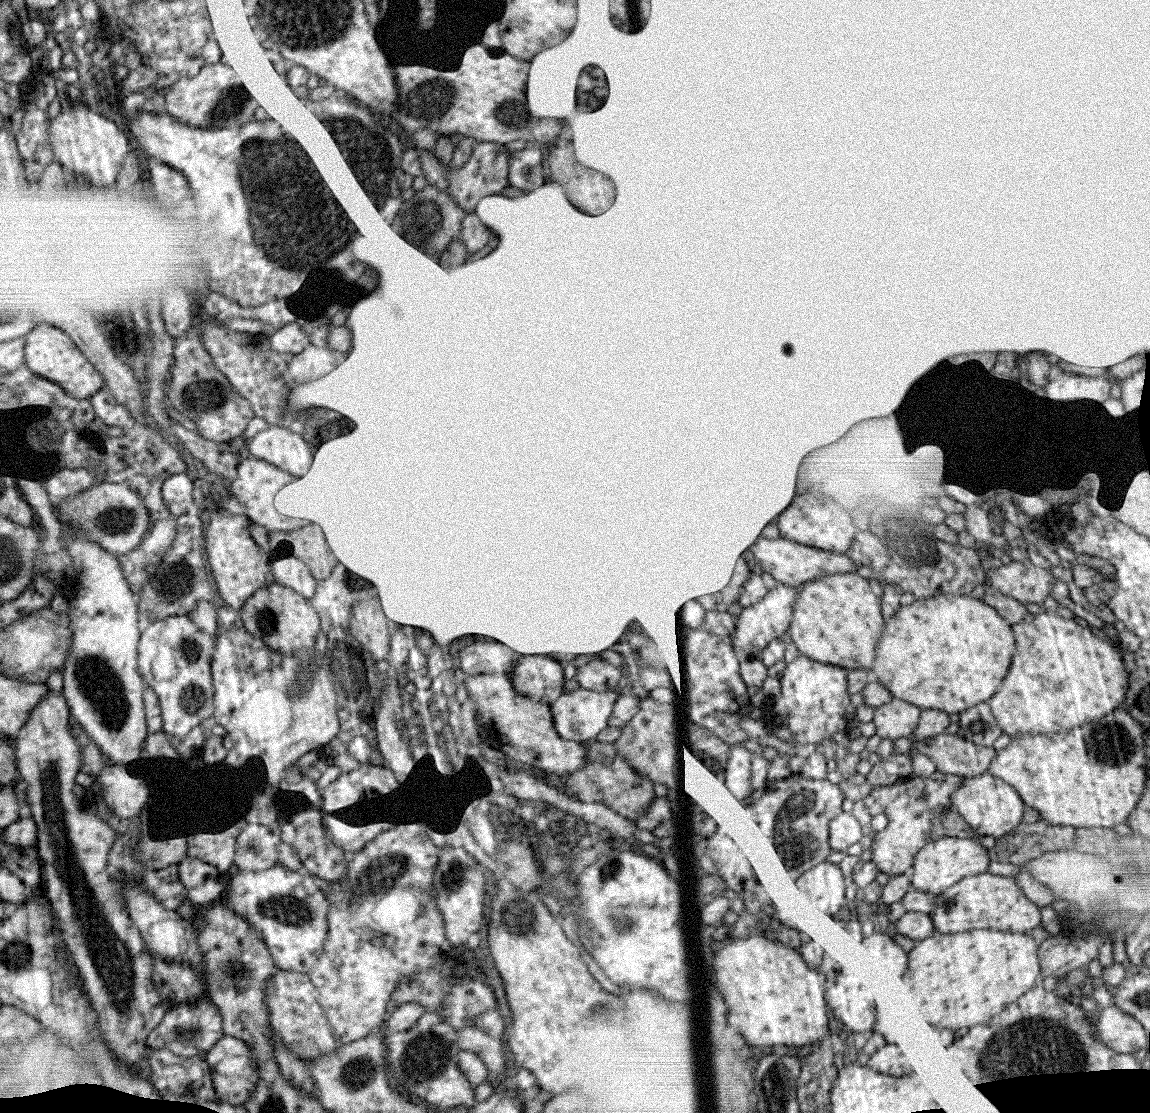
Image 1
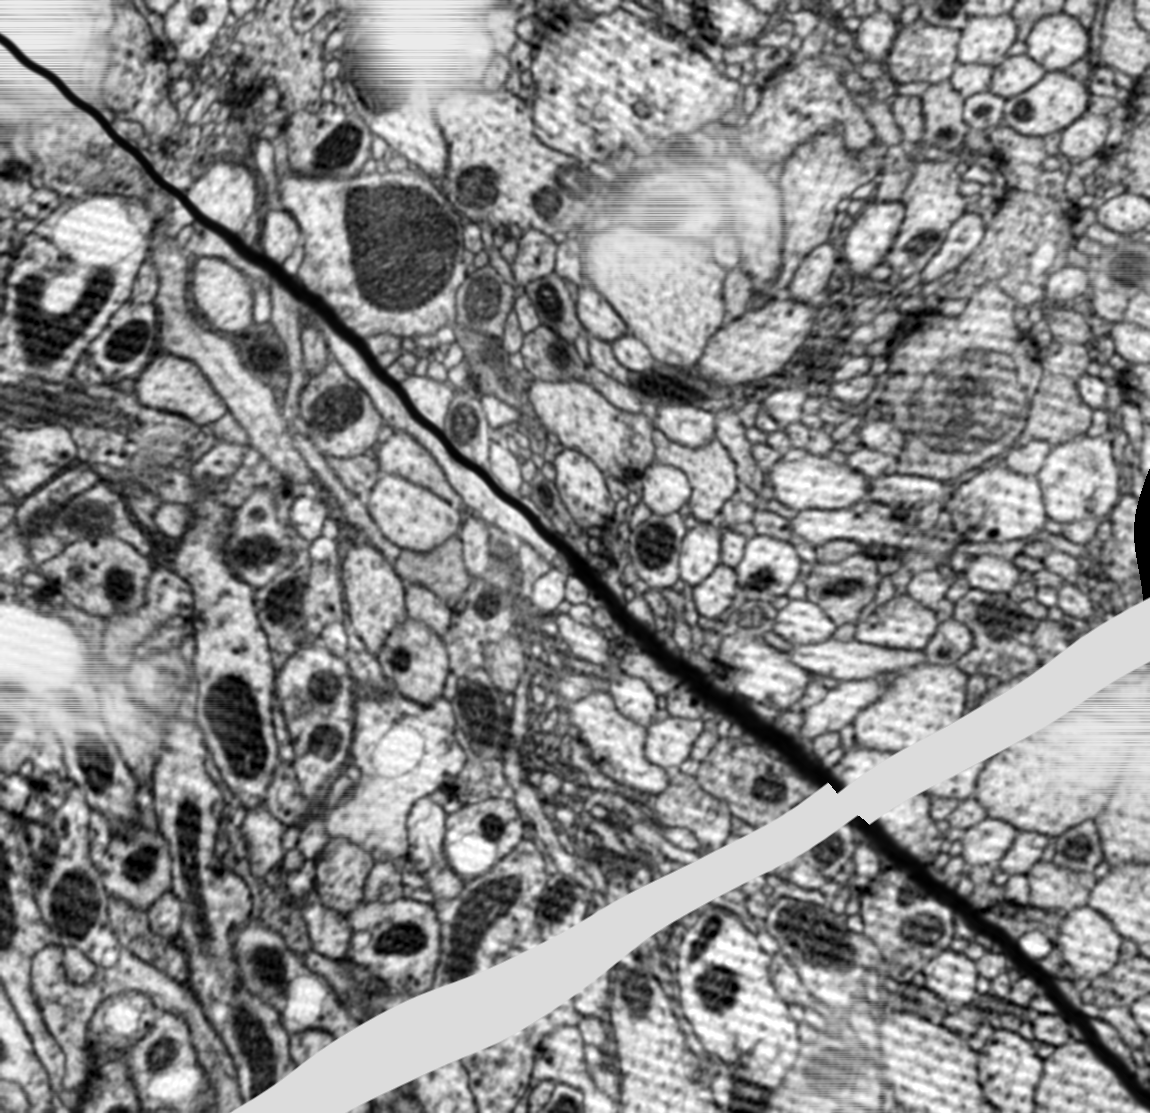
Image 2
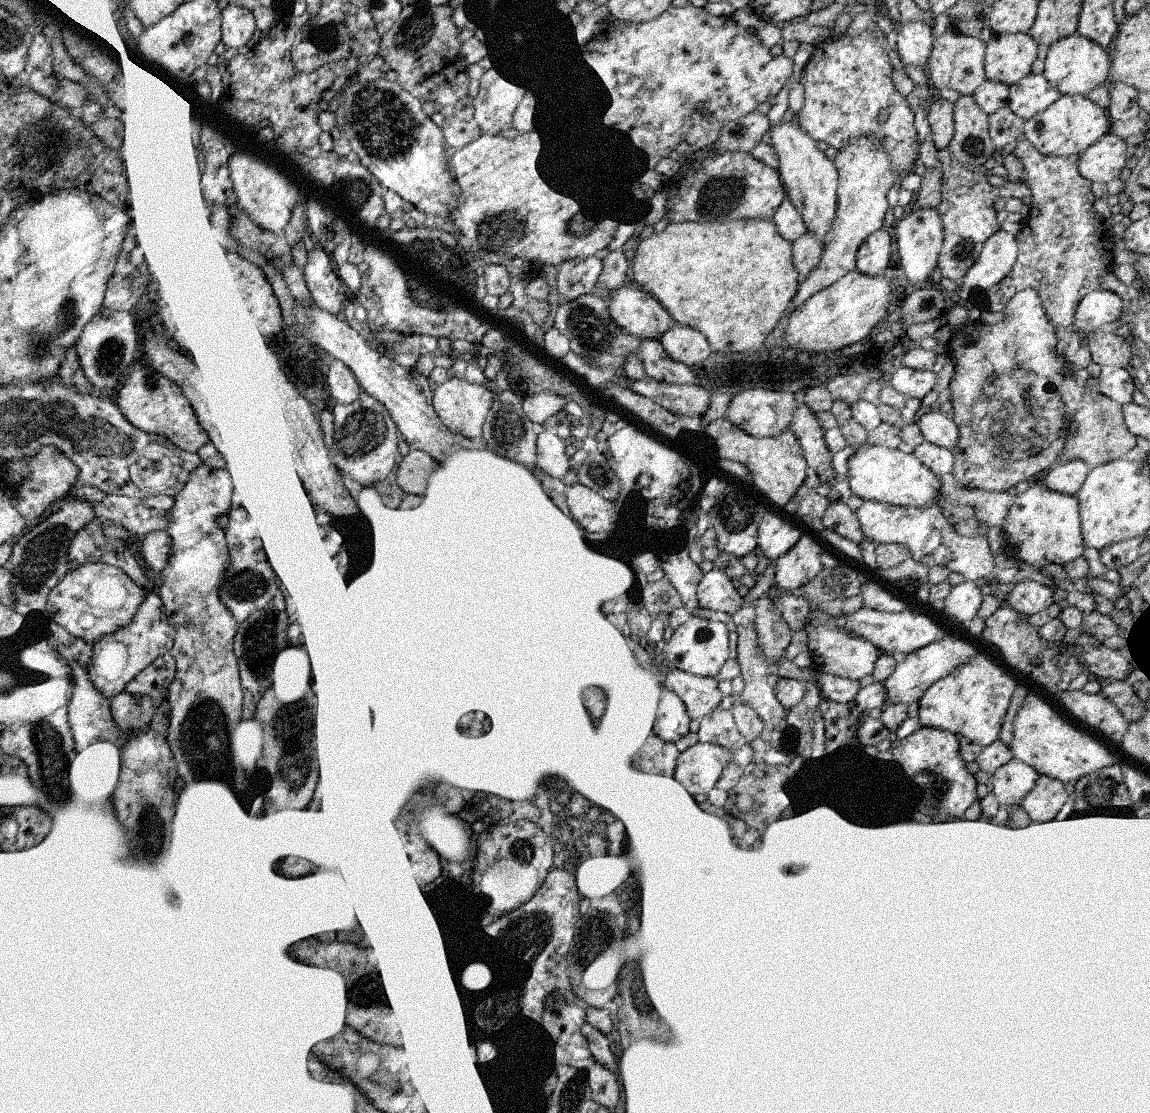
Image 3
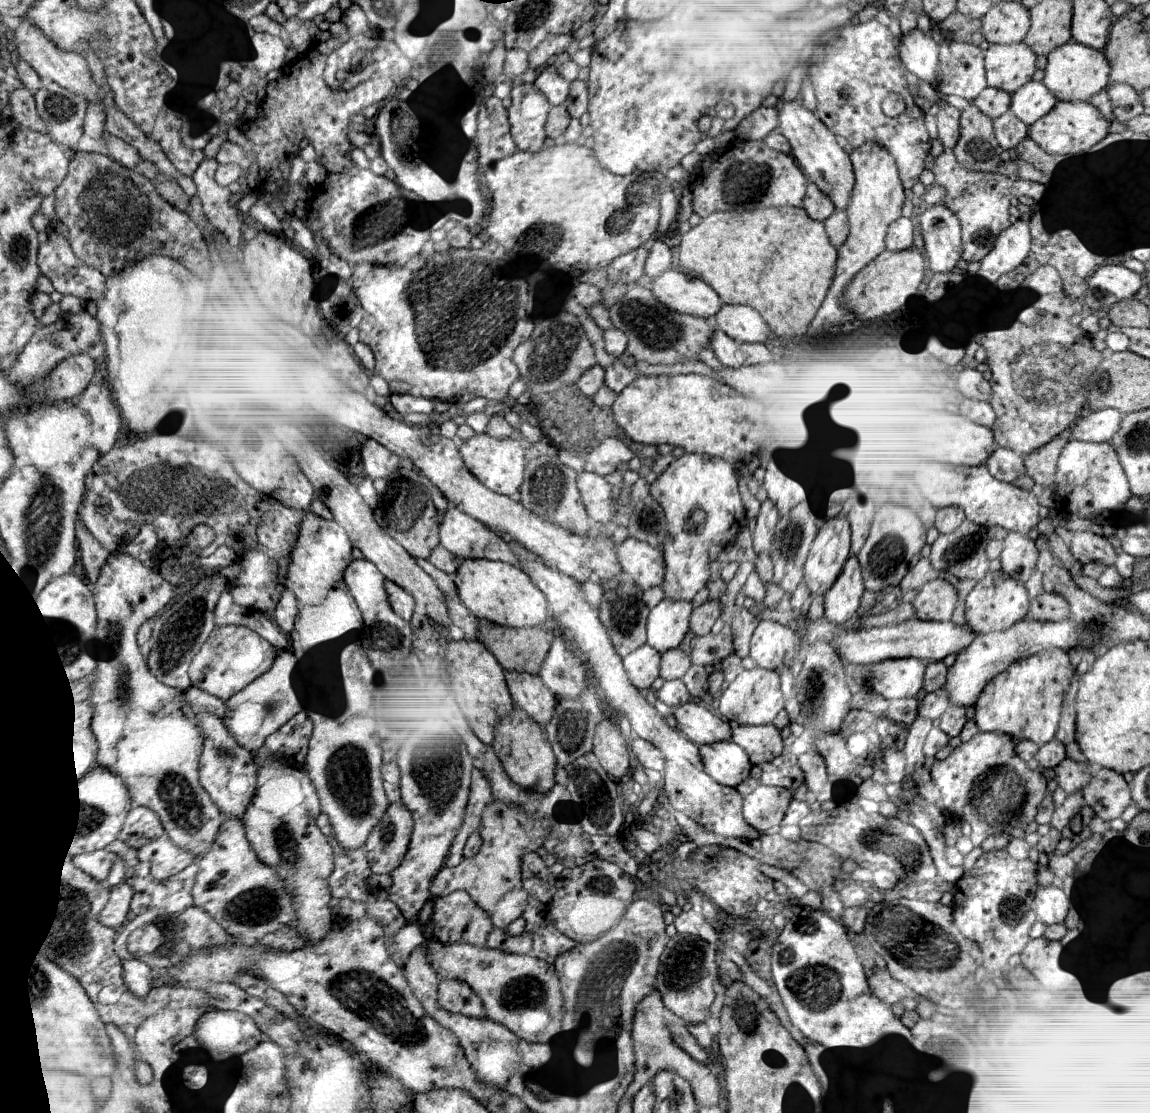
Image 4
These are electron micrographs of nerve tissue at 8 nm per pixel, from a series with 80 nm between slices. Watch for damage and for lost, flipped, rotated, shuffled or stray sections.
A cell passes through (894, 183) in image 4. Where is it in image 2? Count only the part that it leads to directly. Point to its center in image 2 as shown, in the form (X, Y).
(818, 178)

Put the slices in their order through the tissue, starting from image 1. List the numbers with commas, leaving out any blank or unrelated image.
1, 2, 3, 4

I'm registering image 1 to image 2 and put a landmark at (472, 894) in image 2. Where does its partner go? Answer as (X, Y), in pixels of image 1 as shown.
(354, 871)

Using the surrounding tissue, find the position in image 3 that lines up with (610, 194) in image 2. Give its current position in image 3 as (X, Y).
(659, 194)

